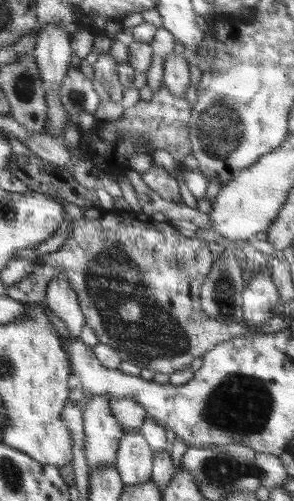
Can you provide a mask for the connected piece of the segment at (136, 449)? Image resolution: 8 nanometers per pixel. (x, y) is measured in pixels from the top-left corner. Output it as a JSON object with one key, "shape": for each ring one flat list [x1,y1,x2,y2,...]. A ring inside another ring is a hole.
{"shape":[[131,429,121,437,115,466,123,484,137,485,151,479,153,453,139,429]]}

